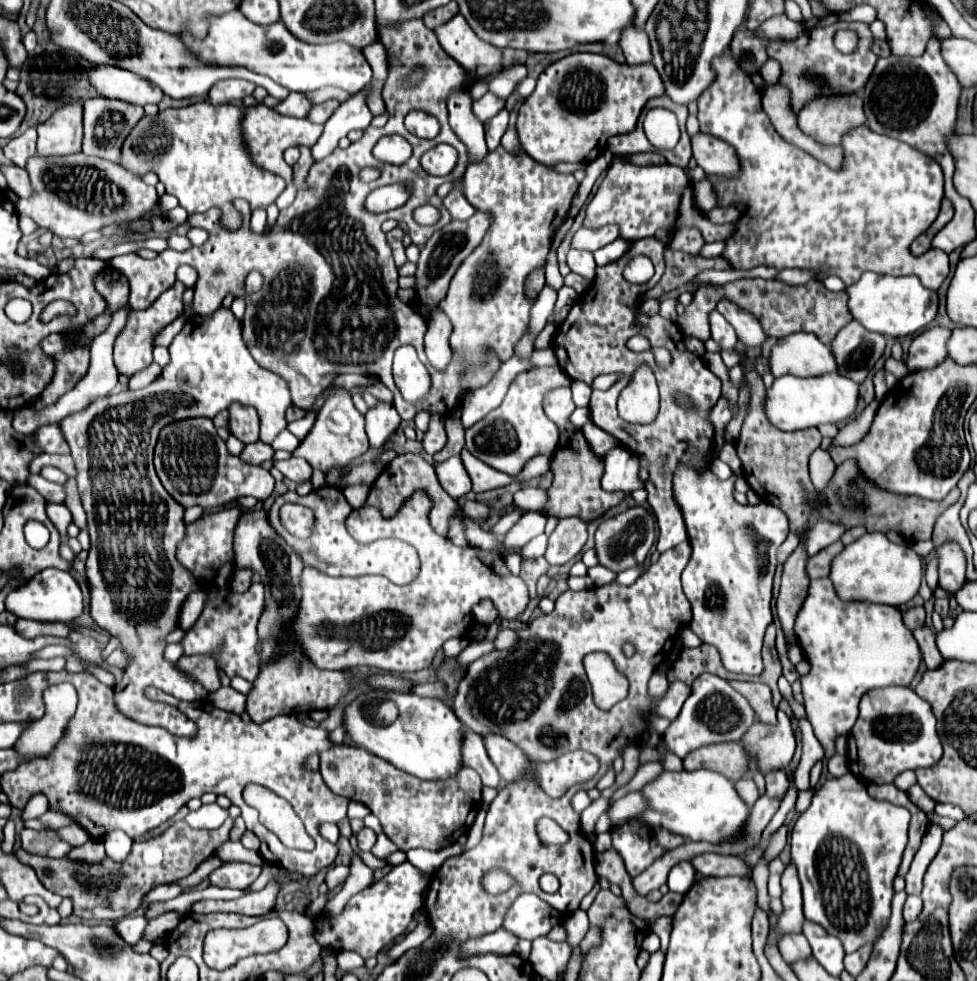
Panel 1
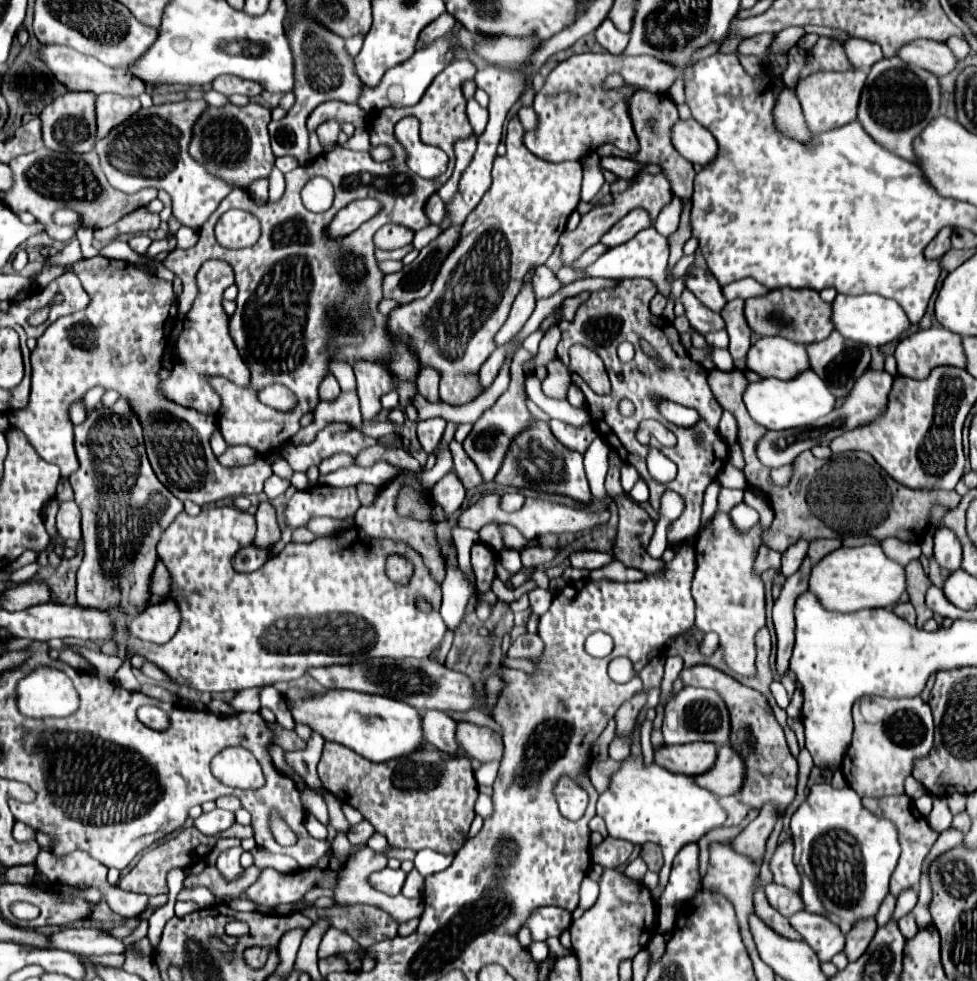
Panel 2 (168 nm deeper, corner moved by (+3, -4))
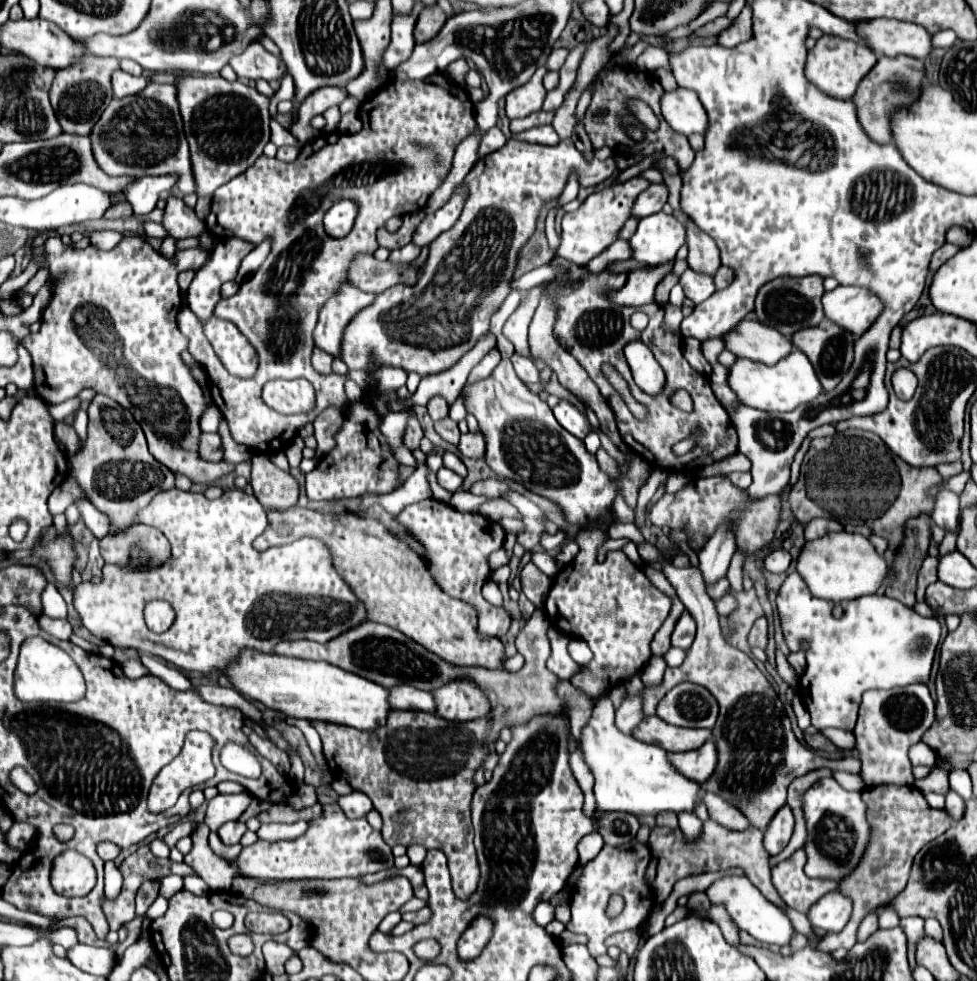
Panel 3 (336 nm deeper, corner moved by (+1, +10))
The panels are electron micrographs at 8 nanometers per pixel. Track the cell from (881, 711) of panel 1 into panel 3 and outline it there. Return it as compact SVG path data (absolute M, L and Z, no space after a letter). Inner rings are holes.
M910 684L904 688L892 688L892 690L868 690L862 694L862 704L858 712L858 722L854 728L856 736L856 750L860 760L860 778L866 786L878 786L878 784L898 784L898 786L912 786L912 764L908 758L908 750L912 744L918 744L922 734L934 724L934 700L928 692L926 684Z

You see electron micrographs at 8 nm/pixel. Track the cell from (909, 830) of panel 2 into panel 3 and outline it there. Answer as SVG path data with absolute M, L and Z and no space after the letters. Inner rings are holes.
M872 786L864 788L862 800L868 804L868 822L872 826L870 846L858 868L840 882L840 892L852 898L854 910L850 916L848 926L844 926L838 934L826 934L820 942L820 950L834 952L836 948L850 950L856 944L858 926L866 914L874 912L876 908L886 906L892 898L896 898L910 878L914 856L934 838L942 836L950 826L952 820L946 810L936 810L928 806L922 792L914 786Z

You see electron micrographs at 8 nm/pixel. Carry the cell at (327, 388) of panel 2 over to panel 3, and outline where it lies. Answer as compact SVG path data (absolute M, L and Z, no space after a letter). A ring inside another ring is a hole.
M314 348L314 354L312 354L312 366L314 366L320 374L334 374L332 362L334 362L334 358L332 358L330 354L326 354L326 352L320 350L320 348Z

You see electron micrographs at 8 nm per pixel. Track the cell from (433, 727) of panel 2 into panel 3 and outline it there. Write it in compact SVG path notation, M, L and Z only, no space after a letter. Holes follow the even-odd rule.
M398 686L390 690L390 704L398 710L422 710L436 714L436 702L430 692L416 690L412 686Z

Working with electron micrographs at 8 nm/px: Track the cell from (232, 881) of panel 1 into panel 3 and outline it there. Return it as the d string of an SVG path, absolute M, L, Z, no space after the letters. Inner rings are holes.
M226 822L220 830L218 830L218 836L220 836L220 840L224 840L224 842L228 842L228 840L236 840L236 844L240 842L240 838L244 836L244 832L246 832L246 824L242 824L242 822Z

